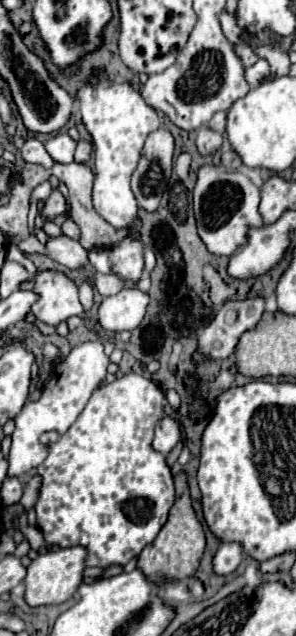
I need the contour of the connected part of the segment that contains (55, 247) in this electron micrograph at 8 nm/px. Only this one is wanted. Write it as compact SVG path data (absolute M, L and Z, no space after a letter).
M60 235L60 237L50 237L46 243L46 253L60 265L68 269L80 269L86 267L88 261L88 251L74 239Z

